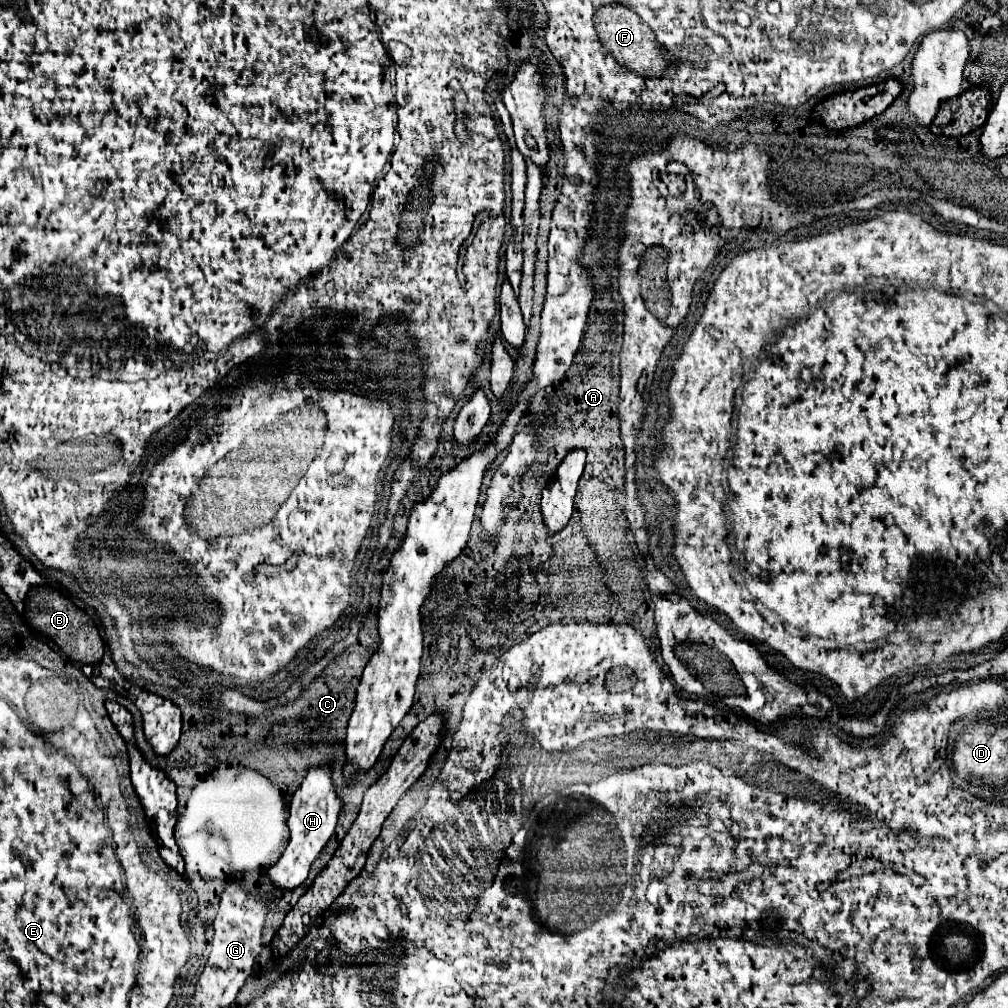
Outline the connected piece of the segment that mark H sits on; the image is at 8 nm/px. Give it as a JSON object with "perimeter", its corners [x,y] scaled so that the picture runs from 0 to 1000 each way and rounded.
{"perimeter":[[[325,755],[325,761],[315,761],[315,759],[308,761],[304,773],[300,775],[300,779],[294,783],[294,787],[290,791],[288,811],[286,811],[288,834],[286,834],[280,850],[276,852],[276,856],[264,864],[264,870],[268,872],[268,876],[276,882],[290,884],[290,882],[298,880],[304,874],[312,852],[317,848],[317,844],[321,842],[321,838],[325,836],[325,832],[331,826],[335,807],[337,807],[337,795],[331,789],[327,759],[329,757]]]}

